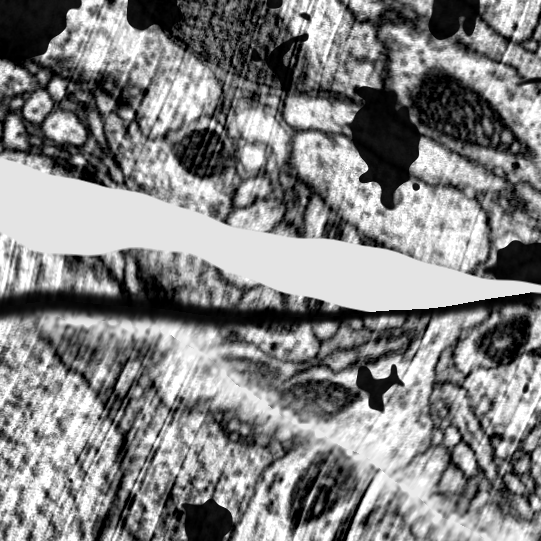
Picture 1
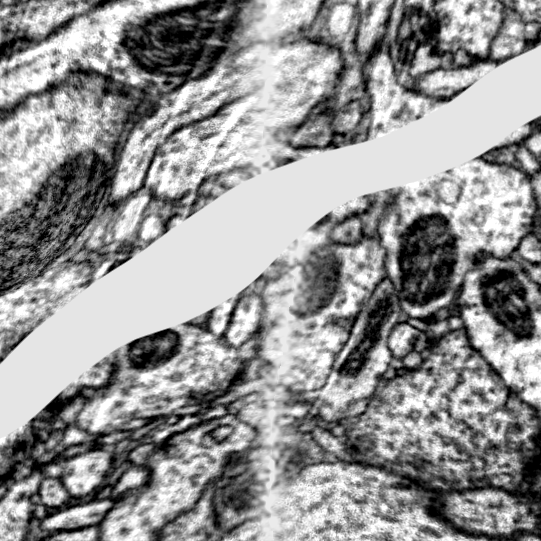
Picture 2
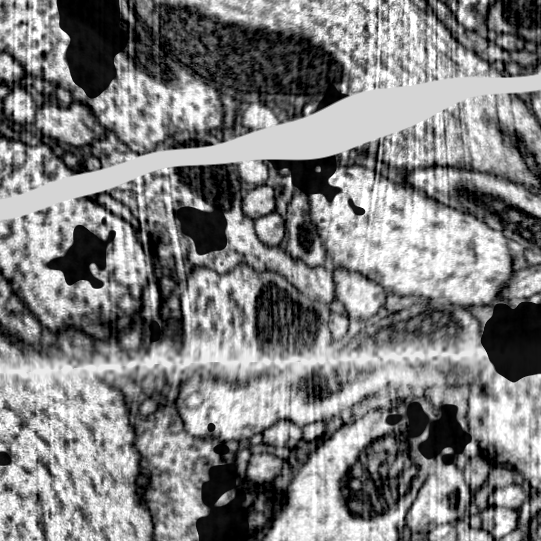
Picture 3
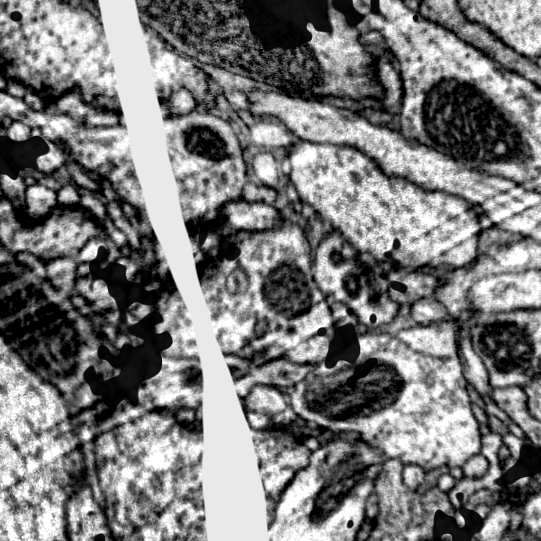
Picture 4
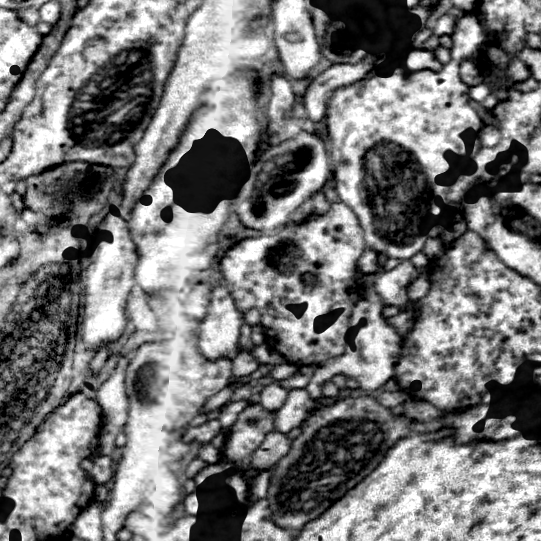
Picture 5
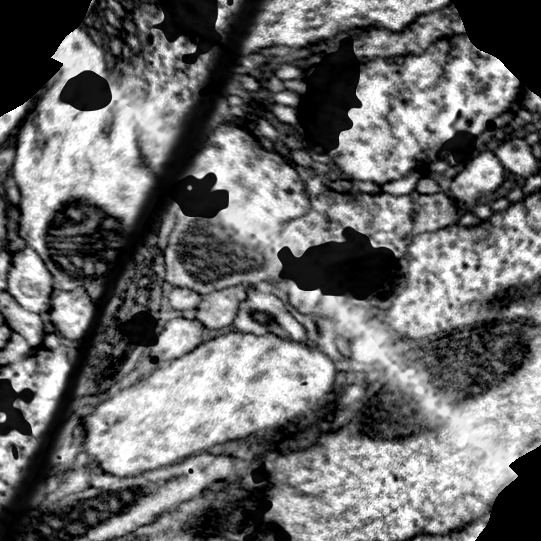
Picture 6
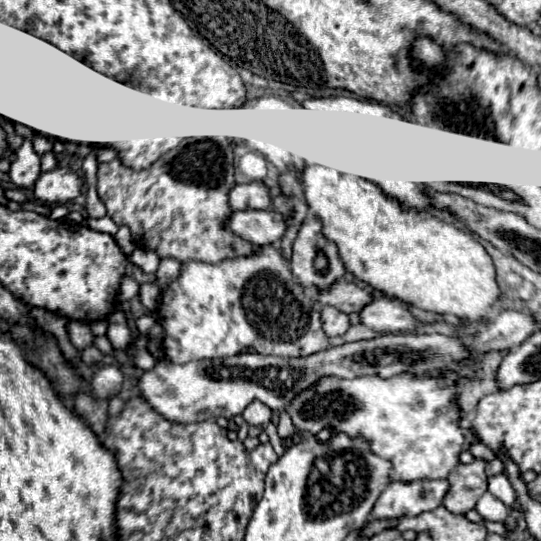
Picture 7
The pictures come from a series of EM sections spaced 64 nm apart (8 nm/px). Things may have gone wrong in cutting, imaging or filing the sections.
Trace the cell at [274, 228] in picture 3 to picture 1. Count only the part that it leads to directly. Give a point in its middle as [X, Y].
[261, 217]

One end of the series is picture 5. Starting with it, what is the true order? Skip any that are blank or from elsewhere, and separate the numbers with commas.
5, 4, 2, 1, 7, 6, 3

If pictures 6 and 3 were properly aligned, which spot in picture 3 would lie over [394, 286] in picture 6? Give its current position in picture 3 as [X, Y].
[186, 137]

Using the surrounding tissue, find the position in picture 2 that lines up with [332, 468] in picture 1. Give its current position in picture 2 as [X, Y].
[489, 277]

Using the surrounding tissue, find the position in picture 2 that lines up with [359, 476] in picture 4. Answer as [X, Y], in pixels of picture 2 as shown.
[513, 295]

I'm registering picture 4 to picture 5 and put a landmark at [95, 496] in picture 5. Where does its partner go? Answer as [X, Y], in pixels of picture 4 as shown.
[45, 93]

